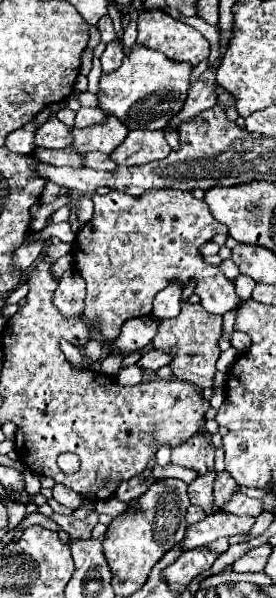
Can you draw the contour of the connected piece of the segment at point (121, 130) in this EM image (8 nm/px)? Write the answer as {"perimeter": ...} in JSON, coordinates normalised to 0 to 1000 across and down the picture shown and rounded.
{"perimeter":[[[388,194],[373,207],[330,214],[264,214],[264,251],[272,254],[337,254],[359,251],[373,258],[402,258],[467,224],[460,211],[417,194]]]}

